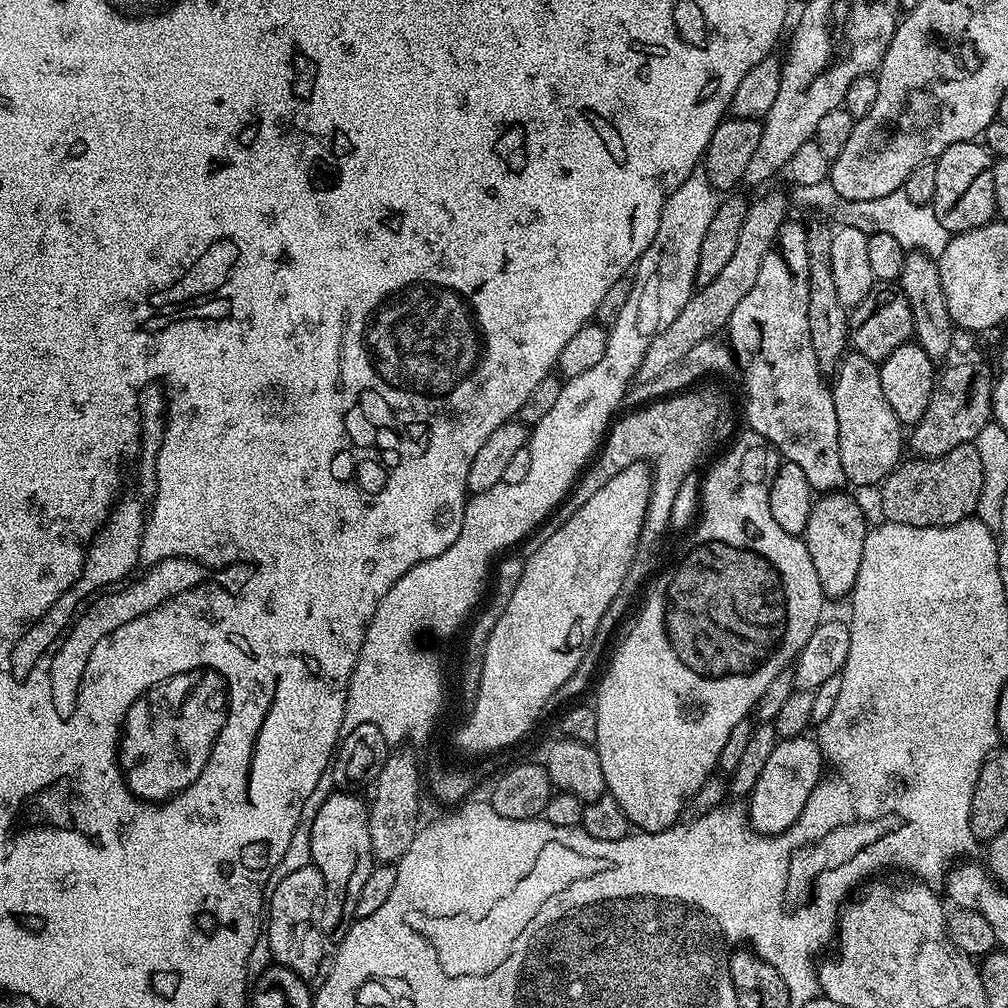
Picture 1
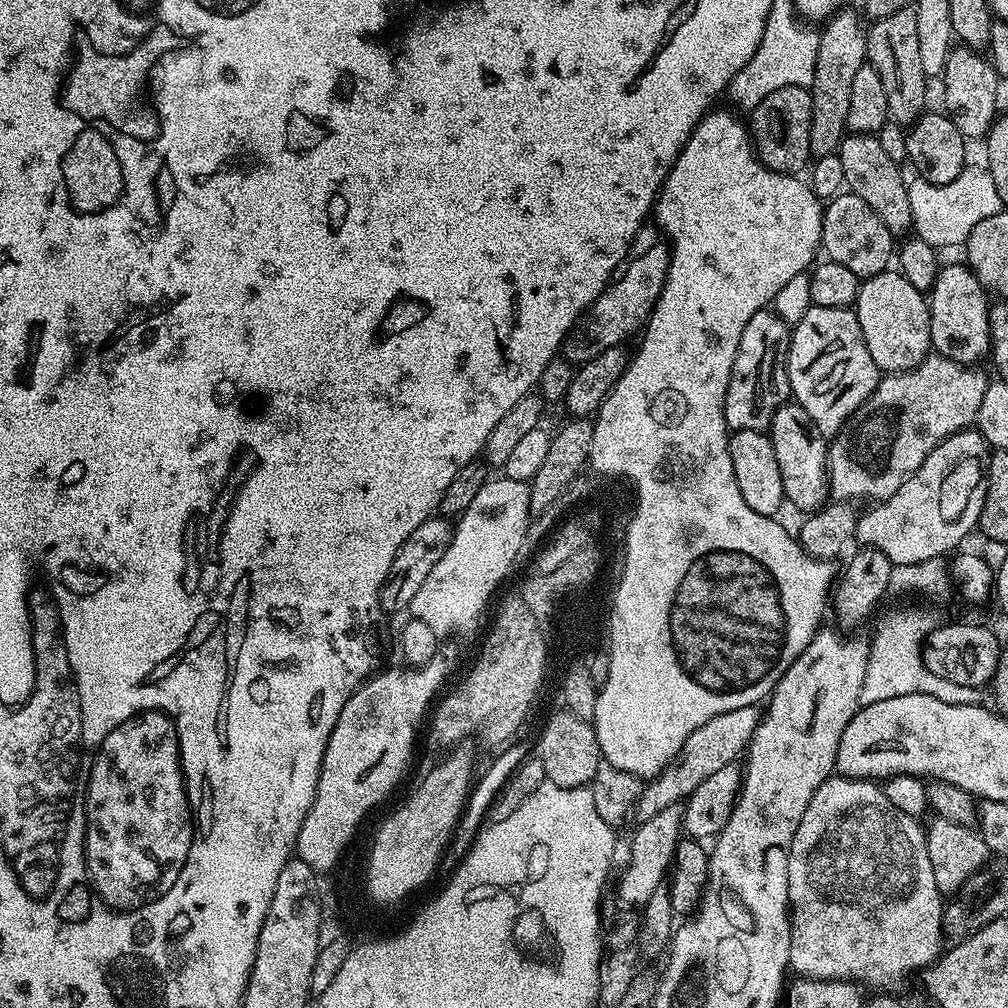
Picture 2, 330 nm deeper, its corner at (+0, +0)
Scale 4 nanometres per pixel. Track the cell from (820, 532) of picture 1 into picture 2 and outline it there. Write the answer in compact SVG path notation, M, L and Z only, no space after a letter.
M795 402L782 405L774 414L770 429L778 470L782 473L782 490L789 505L811 514L829 499L828 445L829 441L812 424L810 414Z

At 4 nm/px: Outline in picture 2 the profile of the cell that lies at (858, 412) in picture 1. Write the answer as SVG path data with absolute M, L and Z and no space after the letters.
M813 304L806 310L806 314L802 314L797 324L791 325L790 331L792 337L788 347L788 377L792 387L791 395L795 403L800 404L806 414L810 414L813 426L825 438L831 438L851 418L854 410L858 410L858 406L862 406L862 402L870 398L882 373L874 358L870 358L870 350L866 350L862 330L852 308Z

